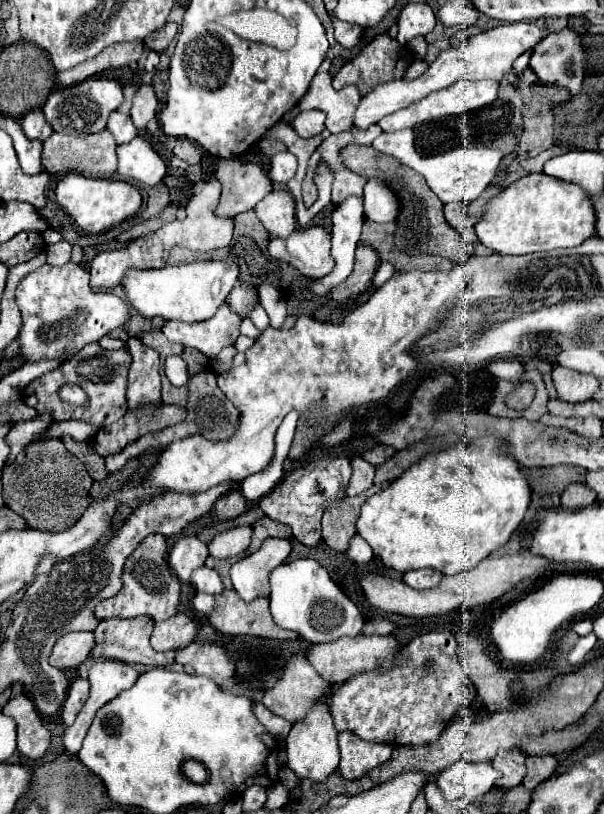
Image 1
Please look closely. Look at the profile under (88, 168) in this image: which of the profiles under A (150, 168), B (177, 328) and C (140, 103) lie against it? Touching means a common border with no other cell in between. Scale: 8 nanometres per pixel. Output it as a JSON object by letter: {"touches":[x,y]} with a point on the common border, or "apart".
{"A":{"touches":[117,160]},"B":"apart","C":"apart"}

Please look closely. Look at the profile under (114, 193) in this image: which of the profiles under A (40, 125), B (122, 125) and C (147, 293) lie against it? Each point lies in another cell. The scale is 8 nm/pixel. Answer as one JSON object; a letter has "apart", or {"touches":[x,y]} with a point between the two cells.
{"A":"apart","B":"apart","C":"apart"}

